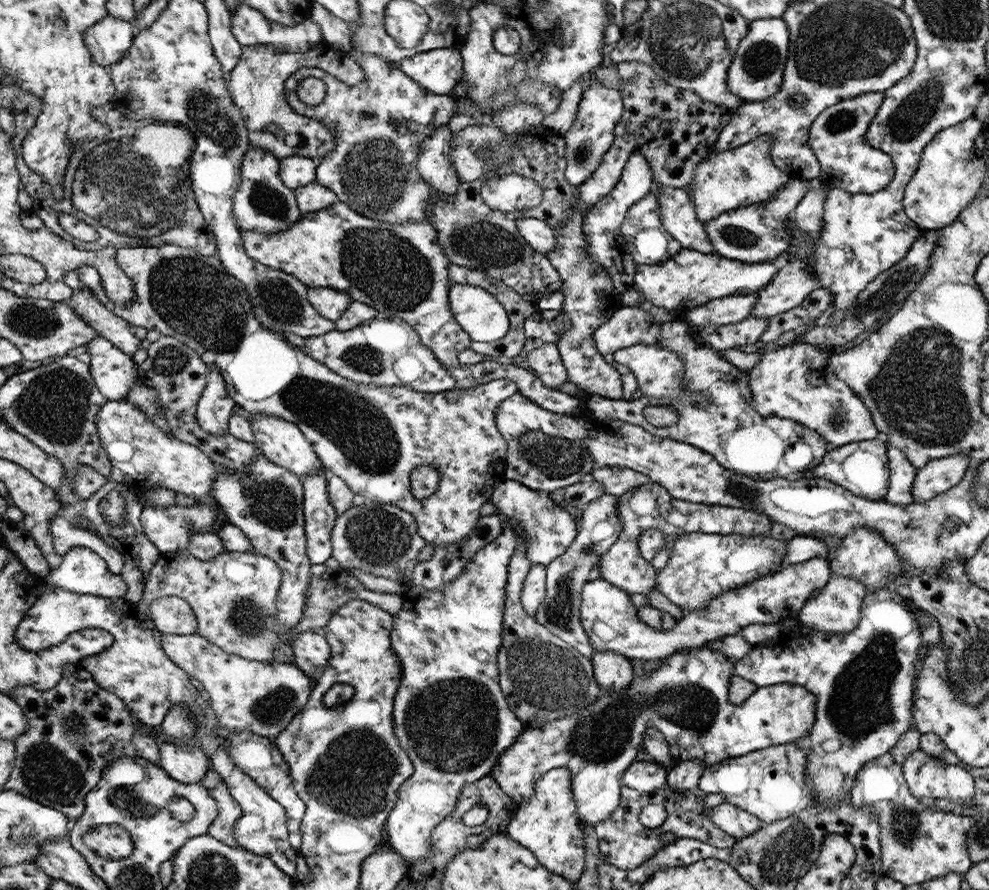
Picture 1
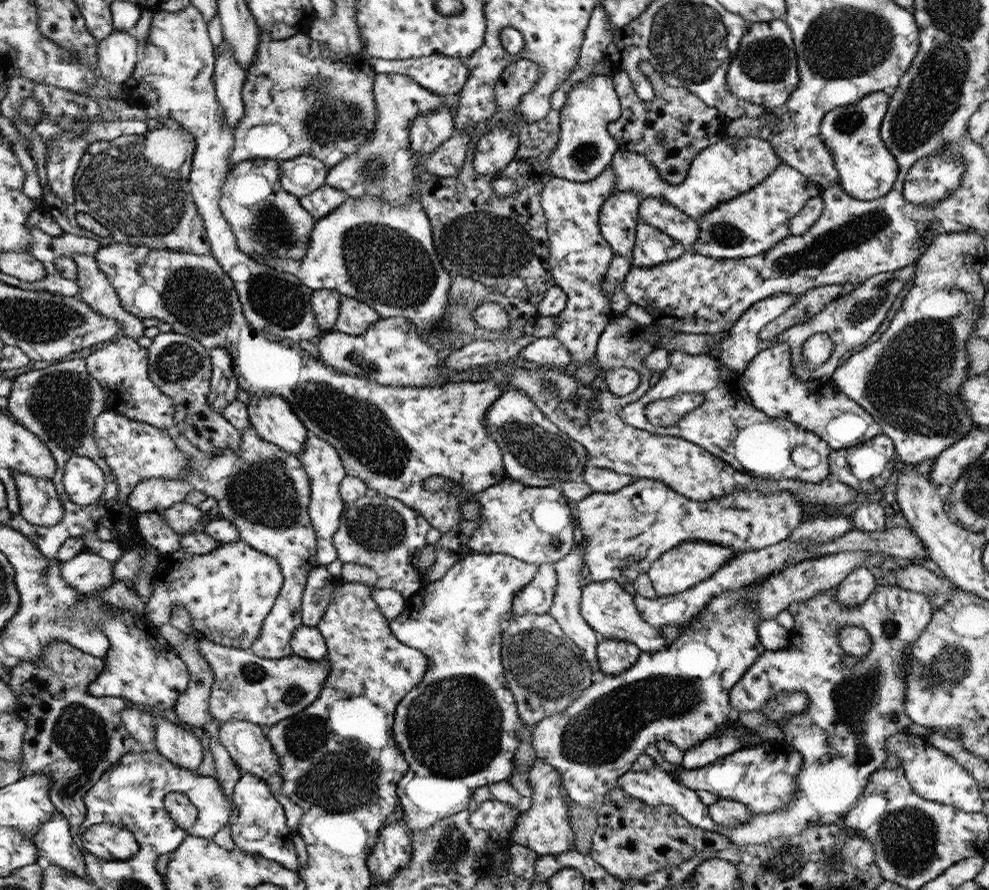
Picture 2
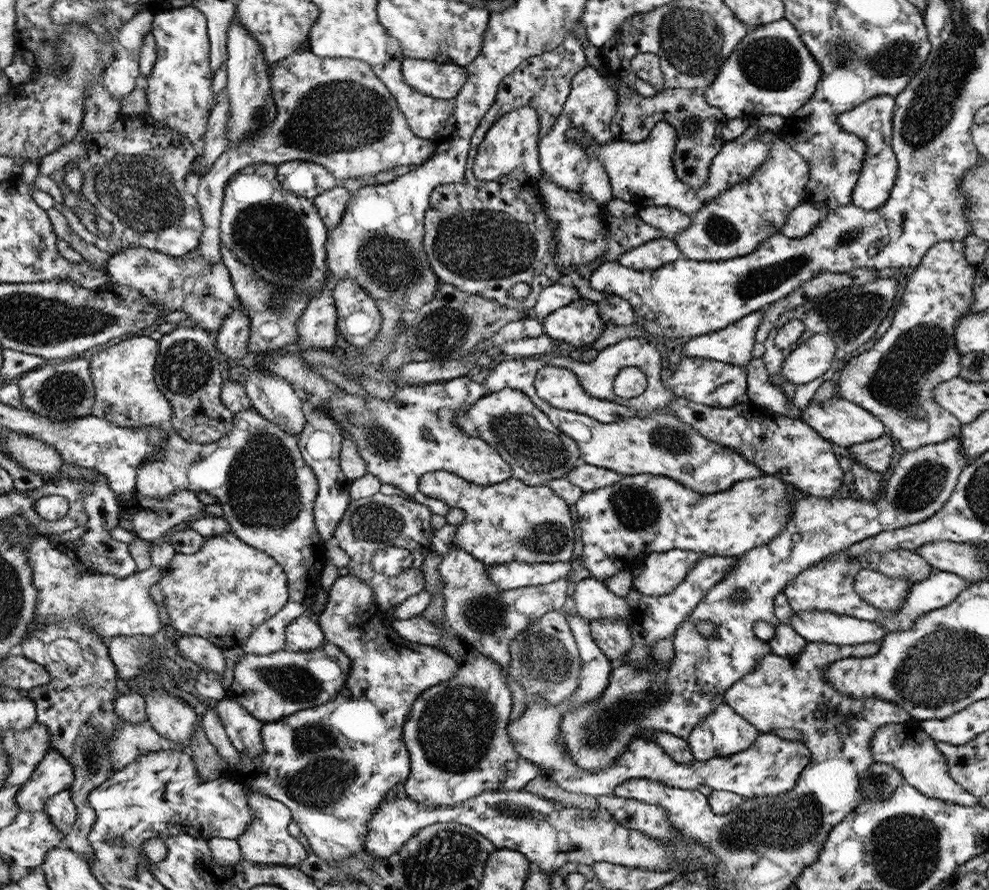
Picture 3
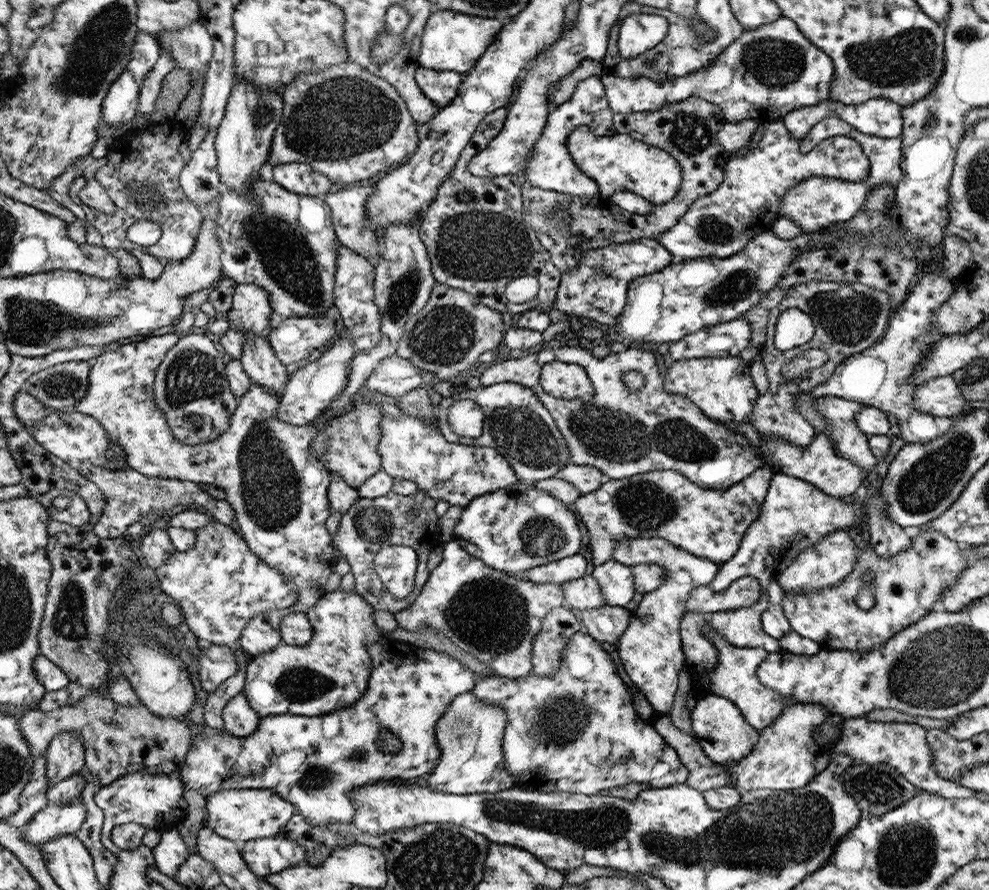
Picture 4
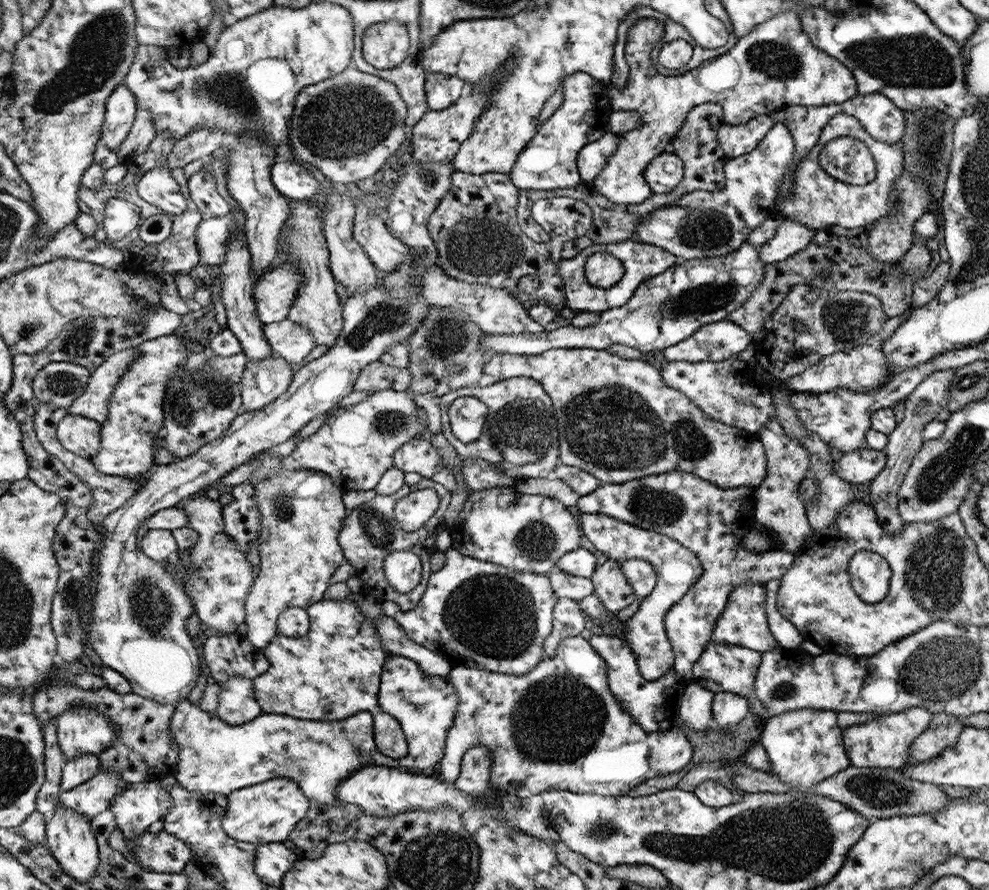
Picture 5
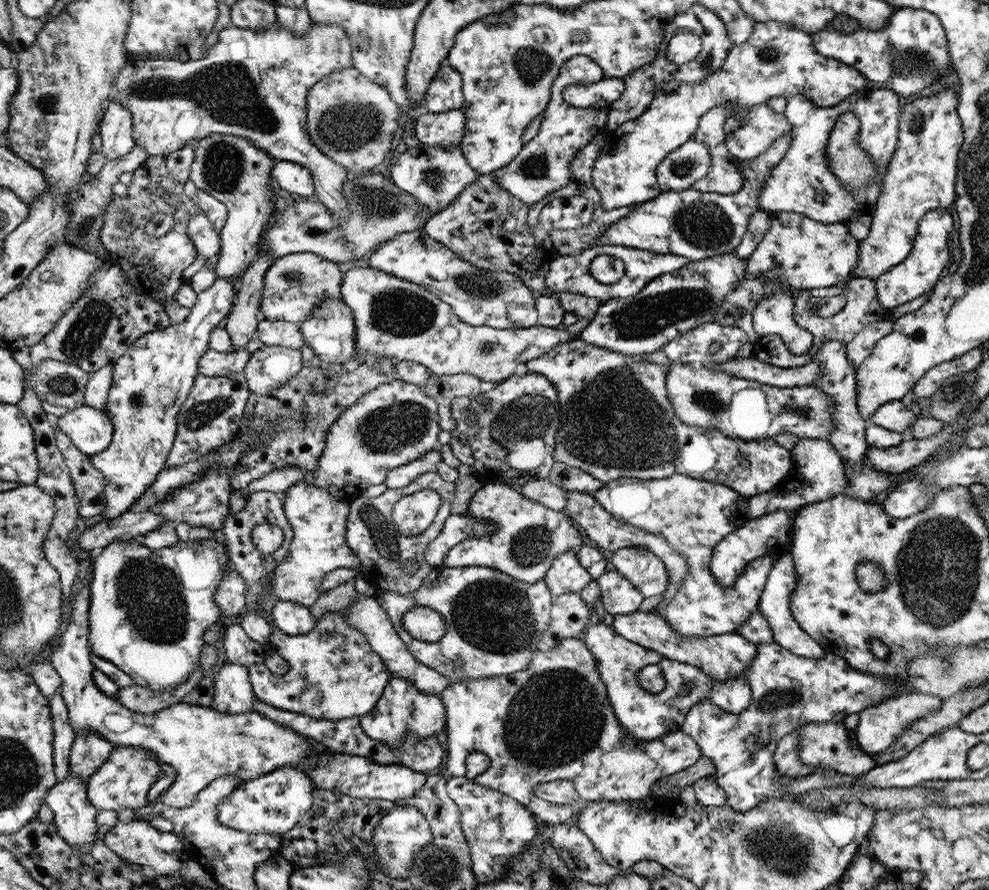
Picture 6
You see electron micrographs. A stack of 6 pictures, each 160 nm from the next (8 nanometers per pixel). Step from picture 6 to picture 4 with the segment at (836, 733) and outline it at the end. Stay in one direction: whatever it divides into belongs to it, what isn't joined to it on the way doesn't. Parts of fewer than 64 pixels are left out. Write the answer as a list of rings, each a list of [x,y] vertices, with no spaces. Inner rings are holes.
[[[798,702],[789,706],[773,724],[759,731],[753,753],[742,760],[720,763],[728,773],[729,784],[739,791],[764,788],[794,792],[795,788],[807,786],[830,760],[831,747],[820,746],[812,739],[812,730],[828,716],[830,711],[819,704]]]

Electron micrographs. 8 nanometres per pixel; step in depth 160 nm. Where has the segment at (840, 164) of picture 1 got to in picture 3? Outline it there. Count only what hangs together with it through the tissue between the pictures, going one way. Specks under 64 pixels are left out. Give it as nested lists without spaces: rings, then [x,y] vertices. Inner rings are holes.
[[[880,95],[863,102],[856,108],[847,110],[837,118],[841,128],[858,136],[864,143],[865,157],[861,164],[856,188],[853,190],[853,200],[855,205],[864,210],[876,210],[886,204],[889,200],[893,186],[897,182],[897,155],[893,150],[893,114],[896,112],[896,98],[892,95]]]

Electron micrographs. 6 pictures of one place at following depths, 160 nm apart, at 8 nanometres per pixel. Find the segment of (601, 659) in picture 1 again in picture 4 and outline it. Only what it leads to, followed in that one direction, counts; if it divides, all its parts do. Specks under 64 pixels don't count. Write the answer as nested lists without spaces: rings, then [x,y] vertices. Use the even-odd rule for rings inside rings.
[[[602,606],[598,609],[584,610],[577,613],[579,621],[586,626],[588,634],[601,644],[616,644],[630,624],[631,613],[622,608]]]

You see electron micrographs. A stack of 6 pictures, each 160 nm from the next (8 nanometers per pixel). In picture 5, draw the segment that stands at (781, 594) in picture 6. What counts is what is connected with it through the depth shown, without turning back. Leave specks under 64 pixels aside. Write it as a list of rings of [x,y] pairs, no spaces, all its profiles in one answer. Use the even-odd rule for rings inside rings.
[[[775,578],[762,585],[766,591],[766,615],[769,629],[772,631],[781,647],[798,649],[801,648],[801,631],[797,629],[777,607],[777,592],[781,586],[781,579]]]

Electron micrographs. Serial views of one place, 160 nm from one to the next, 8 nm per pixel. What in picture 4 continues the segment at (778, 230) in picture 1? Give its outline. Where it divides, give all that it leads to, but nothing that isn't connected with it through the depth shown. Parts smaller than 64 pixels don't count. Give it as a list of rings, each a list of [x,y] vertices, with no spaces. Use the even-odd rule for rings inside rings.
[[[783,120],[766,123],[758,146],[750,154],[729,159],[722,184],[714,192],[697,198],[686,214],[678,218],[677,224],[663,232],[657,241],[673,253],[675,261],[728,258],[741,252],[754,237],[773,230],[786,193],[798,182],[809,176],[829,176],[850,182],[868,176],[868,157],[860,143],[852,138],[827,139],[809,153],[801,153],[798,144],[799,140],[793,138]]]

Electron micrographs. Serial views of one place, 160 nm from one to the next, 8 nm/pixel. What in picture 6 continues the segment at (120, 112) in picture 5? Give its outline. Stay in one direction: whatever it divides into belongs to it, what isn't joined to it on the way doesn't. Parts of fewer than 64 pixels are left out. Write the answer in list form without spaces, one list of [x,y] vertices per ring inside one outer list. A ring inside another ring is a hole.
[[[113,99],[101,121],[104,150],[110,160],[124,157],[136,144],[133,116],[125,104]]]

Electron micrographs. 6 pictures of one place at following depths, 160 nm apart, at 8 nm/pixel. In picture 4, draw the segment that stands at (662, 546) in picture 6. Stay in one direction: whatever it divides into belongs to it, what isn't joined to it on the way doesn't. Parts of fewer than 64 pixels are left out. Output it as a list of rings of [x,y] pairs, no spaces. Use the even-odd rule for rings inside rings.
[[[658,538],[622,539],[620,543],[616,543],[612,557],[615,561],[631,567],[642,563],[656,563],[666,570],[665,582],[656,592],[643,596],[638,608],[631,613],[630,624],[617,640],[615,647],[628,678],[637,690],[645,694],[646,700],[654,710],[667,715],[678,690],[679,670],[685,664],[685,656],[681,649],[680,625],[681,619],[685,617],[686,601],[694,589],[708,585],[714,580],[720,572],[720,564],[696,557]]]

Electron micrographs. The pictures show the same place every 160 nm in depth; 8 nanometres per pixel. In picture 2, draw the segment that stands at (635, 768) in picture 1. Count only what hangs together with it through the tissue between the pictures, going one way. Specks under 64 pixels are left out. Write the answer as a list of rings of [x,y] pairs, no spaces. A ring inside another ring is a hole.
[[[883,582],[878,584],[876,588],[876,592],[868,598],[868,600],[864,601],[862,605],[854,605],[852,607],[842,607],[839,602],[837,602],[837,590],[835,588],[831,588],[830,590],[825,590],[824,592],[820,592],[808,600],[799,600],[798,602],[793,602],[792,605],[788,608],[788,612],[793,615],[793,618],[796,620],[796,624],[789,631],[789,643],[786,648],[782,650],[765,650],[764,653],[761,654],[752,664],[752,666],[747,670],[746,674],[740,678],[736,685],[733,686],[732,692],[729,693],[729,698],[731,700],[731,705],[734,706],[734,711],[740,710],[761,710],[761,706],[765,706],[768,702],[769,698],[774,698],[775,694],[779,692],[804,692],[805,695],[808,695],[810,699],[810,704],[805,712],[802,714],[796,714],[795,716],[791,716],[791,718],[787,718],[785,722],[785,726],[781,731],[781,734],[788,740],[801,754],[804,756],[804,768],[801,769],[801,772],[798,773],[796,778],[796,783],[798,784],[798,793],[797,800],[791,802],[791,804],[787,804],[785,808],[781,808],[777,810],[777,812],[764,812],[762,814],[753,814],[750,817],[750,820],[743,822],[743,824],[739,824],[738,826],[718,826],[716,822],[714,822],[713,817],[709,814],[709,806],[703,804],[700,801],[698,795],[696,795],[695,790],[690,790],[688,787],[682,786],[680,783],[673,778],[671,774],[666,772],[662,767],[657,765],[653,769],[650,770],[641,770],[641,771],[633,771],[631,768],[624,776],[620,778],[618,782],[617,788],[622,789],[626,795],[633,796],[638,801],[644,802],[648,806],[658,806],[658,805],[666,805],[673,806],[692,826],[704,829],[711,830],[722,833],[726,838],[729,838],[734,842],[734,845],[742,845],[748,846],[752,843],[756,843],[757,845],[761,845],[762,843],[770,842],[775,838],[782,838],[782,835],[790,835],[790,834],[802,834],[803,830],[806,830],[806,826],[810,825],[824,825],[841,821],[842,818],[847,814],[847,812],[854,808],[855,802],[861,797],[861,794],[865,790],[865,786],[869,783],[870,775],[876,770],[880,769],[883,766],[883,762],[887,759],[885,745],[887,744],[887,740],[891,738],[891,736],[895,736],[898,732],[903,732],[905,726],[912,724],[913,721],[908,715],[908,710],[906,710],[906,693],[907,693],[907,656],[909,656],[909,650],[911,646],[915,644],[919,638],[921,638],[921,634],[924,630],[929,626],[930,620],[933,616],[933,605],[926,597],[928,594],[922,594],[921,592],[914,592],[912,590],[904,590],[902,587],[898,587],[896,585],[883,585]],[[845,626],[857,626],[858,628],[863,628],[872,638],[873,646],[870,647],[870,650],[863,656],[859,657],[859,661],[851,668],[844,666],[844,659],[847,657],[847,652],[839,645],[839,630],[841,628],[845,628]]]

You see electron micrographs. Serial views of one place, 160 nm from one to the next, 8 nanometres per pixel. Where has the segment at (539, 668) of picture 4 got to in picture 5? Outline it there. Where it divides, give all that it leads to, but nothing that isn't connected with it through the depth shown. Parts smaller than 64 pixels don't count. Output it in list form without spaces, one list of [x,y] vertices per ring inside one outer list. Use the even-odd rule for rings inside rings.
[[[557,599],[553,609],[553,627],[551,633],[545,638],[543,647],[547,657],[553,658],[557,654],[557,648],[562,640],[579,635],[586,626],[586,615],[579,608],[579,603],[570,599]]]

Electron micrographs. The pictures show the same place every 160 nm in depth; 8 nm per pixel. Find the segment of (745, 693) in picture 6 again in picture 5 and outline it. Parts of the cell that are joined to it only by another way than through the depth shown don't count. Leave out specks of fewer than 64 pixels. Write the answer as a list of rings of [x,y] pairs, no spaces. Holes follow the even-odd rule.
[[[607,631],[593,635],[589,642],[606,661],[610,688],[618,698],[618,702],[631,714],[632,718],[635,718],[636,722],[641,724],[644,730],[649,733],[661,733],[676,727],[679,720],[677,708],[688,681],[683,679],[674,667],[662,678],[648,682],[641,675],[640,666],[637,665],[637,654],[633,653],[625,638],[620,639],[613,632]],[[720,692],[713,696],[713,720],[718,728],[733,728],[744,717],[749,716],[747,698],[731,692]]]

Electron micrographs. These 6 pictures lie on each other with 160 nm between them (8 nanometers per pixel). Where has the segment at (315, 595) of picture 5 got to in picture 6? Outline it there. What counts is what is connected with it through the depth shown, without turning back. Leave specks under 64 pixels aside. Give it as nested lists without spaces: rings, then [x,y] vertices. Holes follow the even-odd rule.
[[[302,481],[290,486],[282,496],[284,515],[291,526],[292,544],[288,556],[275,566],[270,590],[274,600],[289,600],[310,607],[321,593],[324,576],[337,568],[351,568],[361,572],[361,559],[354,555],[346,543],[346,527],[349,521],[349,504],[336,500],[322,487]]]

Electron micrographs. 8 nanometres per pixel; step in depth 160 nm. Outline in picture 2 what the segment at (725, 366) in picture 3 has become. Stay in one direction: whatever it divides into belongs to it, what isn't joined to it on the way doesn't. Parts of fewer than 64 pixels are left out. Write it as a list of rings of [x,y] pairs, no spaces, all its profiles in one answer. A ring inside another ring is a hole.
[[[685,392],[659,400],[658,405],[648,408],[645,415],[650,423],[672,426],[678,424],[685,414],[699,407],[702,401],[705,401],[703,394]]]

